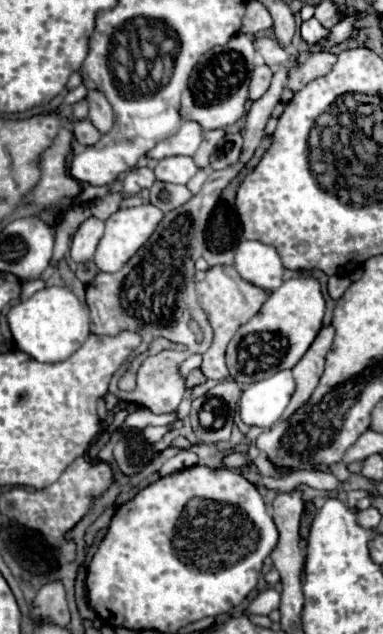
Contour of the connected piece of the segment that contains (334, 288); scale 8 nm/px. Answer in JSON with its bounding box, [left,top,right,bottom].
[328,276,350,300]

